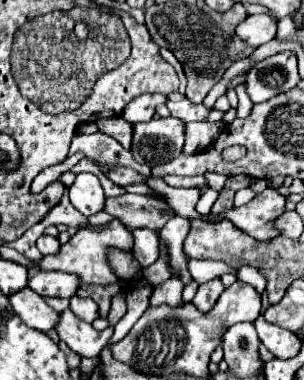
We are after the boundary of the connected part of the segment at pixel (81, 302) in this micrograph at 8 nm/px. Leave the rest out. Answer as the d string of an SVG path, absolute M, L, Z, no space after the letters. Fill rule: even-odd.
M71 297L71 311L85 323L93 323L99 317L97 303L89 297Z

